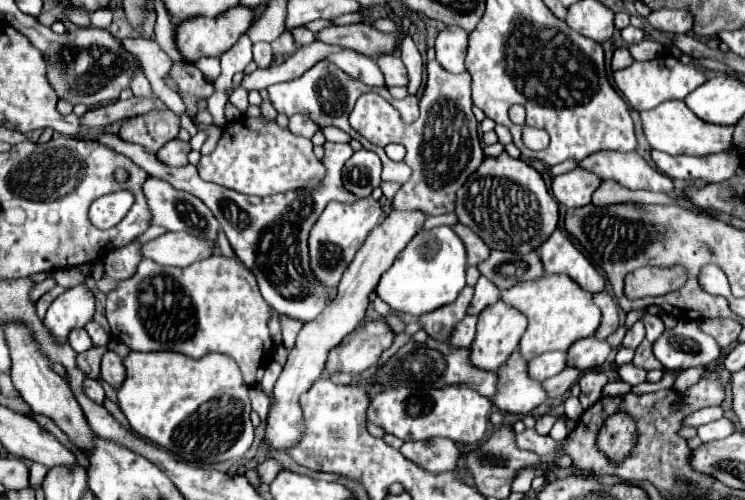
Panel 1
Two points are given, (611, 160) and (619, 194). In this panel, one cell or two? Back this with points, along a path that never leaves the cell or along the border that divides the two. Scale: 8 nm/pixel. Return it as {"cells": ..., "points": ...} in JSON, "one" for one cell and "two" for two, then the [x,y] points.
{"cells":"two","points":[[602,180],[614,179],[615,181],[617,181],[617,183],[620,183],[621,185],[628,187],[629,189],[651,190],[652,192],[667,194]]}

